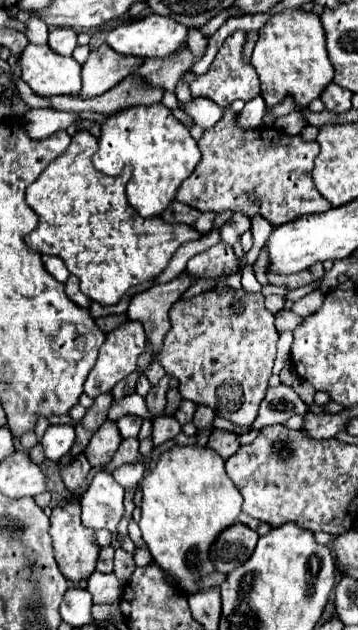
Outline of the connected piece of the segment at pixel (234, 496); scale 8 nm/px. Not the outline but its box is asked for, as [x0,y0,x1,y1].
[142,446,242,594]

